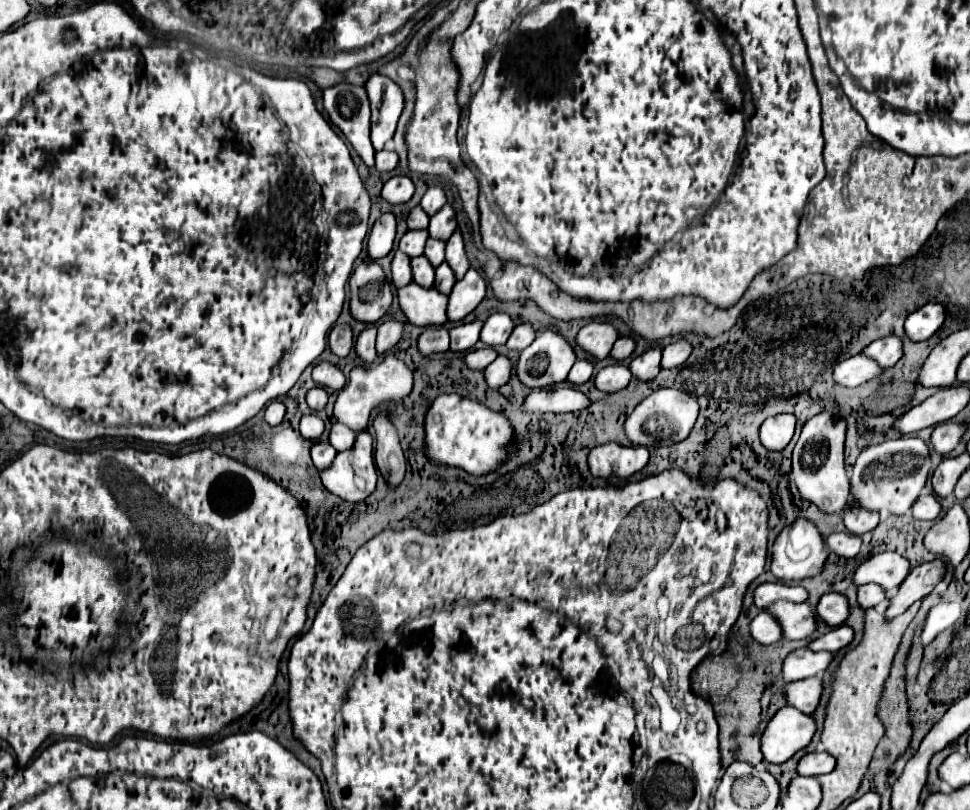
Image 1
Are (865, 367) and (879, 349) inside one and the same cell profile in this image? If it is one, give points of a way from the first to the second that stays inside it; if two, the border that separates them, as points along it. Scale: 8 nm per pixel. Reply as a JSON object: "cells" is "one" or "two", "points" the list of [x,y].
{"cells":"two","points":[[862,353],[868,355],[870,358],[873,358],[876,362],[878,362],[878,364],[882,368],[885,369]]}

